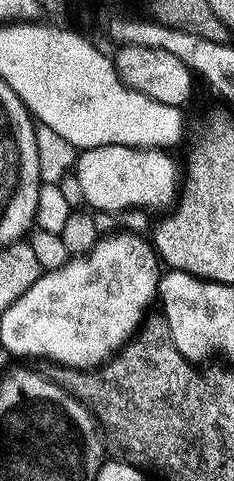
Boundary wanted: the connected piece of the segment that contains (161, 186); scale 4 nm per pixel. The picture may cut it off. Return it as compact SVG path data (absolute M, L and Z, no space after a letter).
M120 145L84 150L73 170L86 203L103 213L123 213L131 209L172 208L181 191L181 169L166 150L144 150Z

